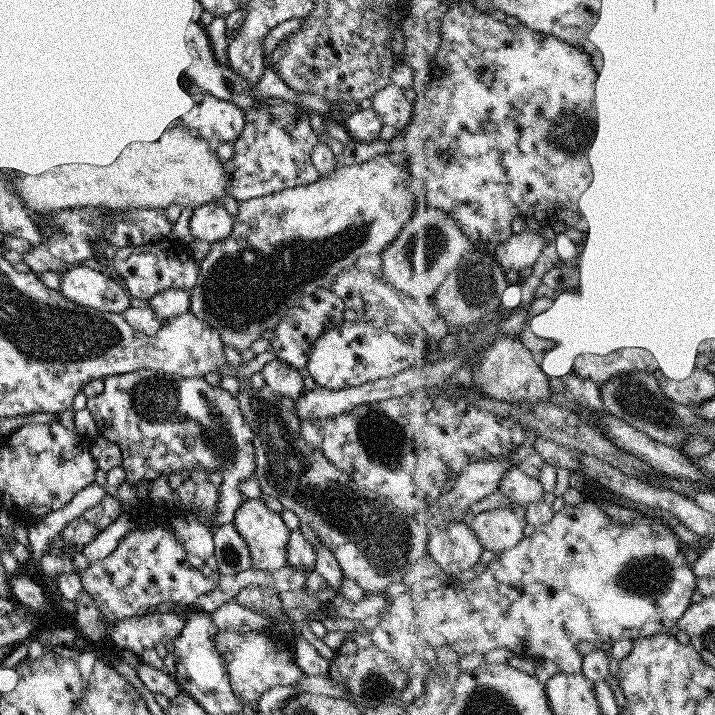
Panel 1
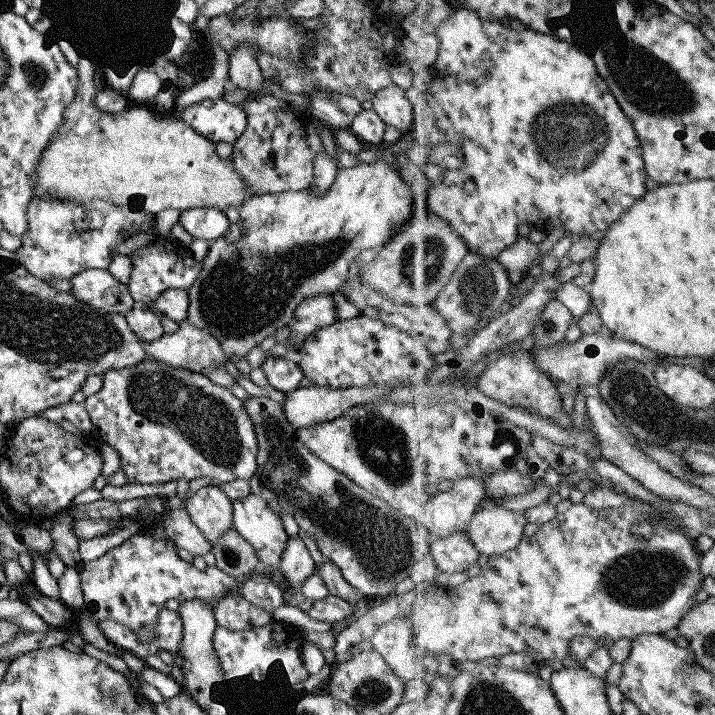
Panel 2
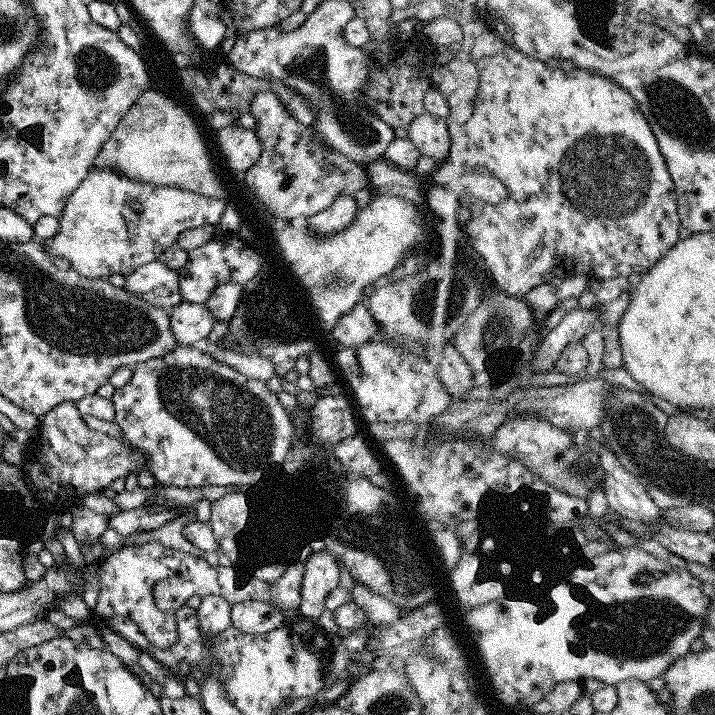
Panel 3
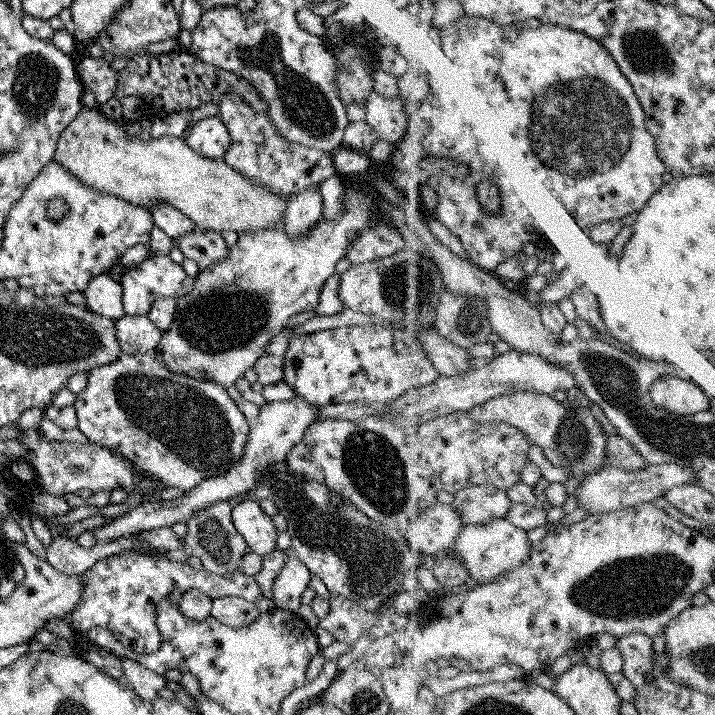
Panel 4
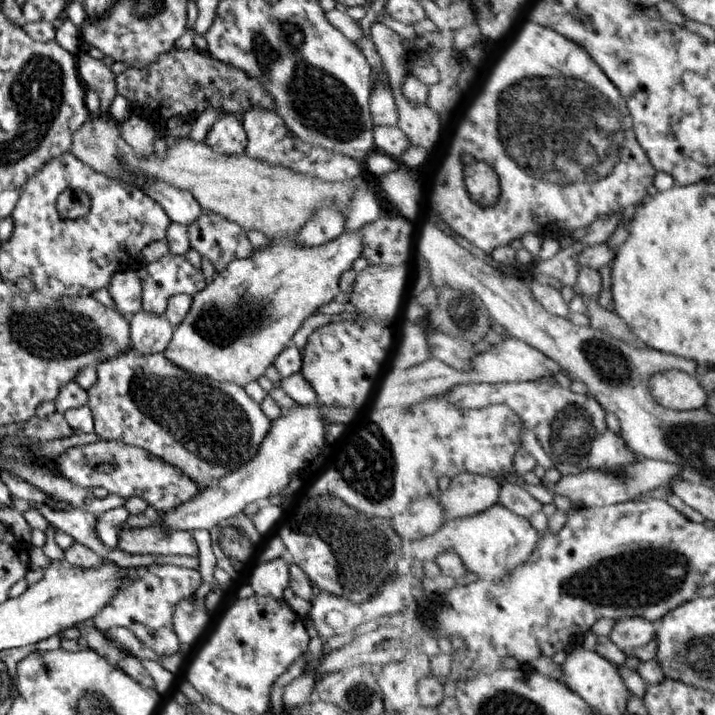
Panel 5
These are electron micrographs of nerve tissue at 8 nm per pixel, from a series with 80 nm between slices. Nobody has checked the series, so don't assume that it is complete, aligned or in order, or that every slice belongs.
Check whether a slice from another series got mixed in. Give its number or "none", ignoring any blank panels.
none

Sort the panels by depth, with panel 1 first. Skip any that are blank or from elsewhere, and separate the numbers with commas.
1, 2, 3, 4, 5

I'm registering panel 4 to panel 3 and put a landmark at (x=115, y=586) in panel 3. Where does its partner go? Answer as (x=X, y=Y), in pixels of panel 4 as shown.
(x=91, y=597)

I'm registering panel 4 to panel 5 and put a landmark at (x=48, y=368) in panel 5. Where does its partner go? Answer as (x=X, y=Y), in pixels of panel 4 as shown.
(x=32, y=369)

